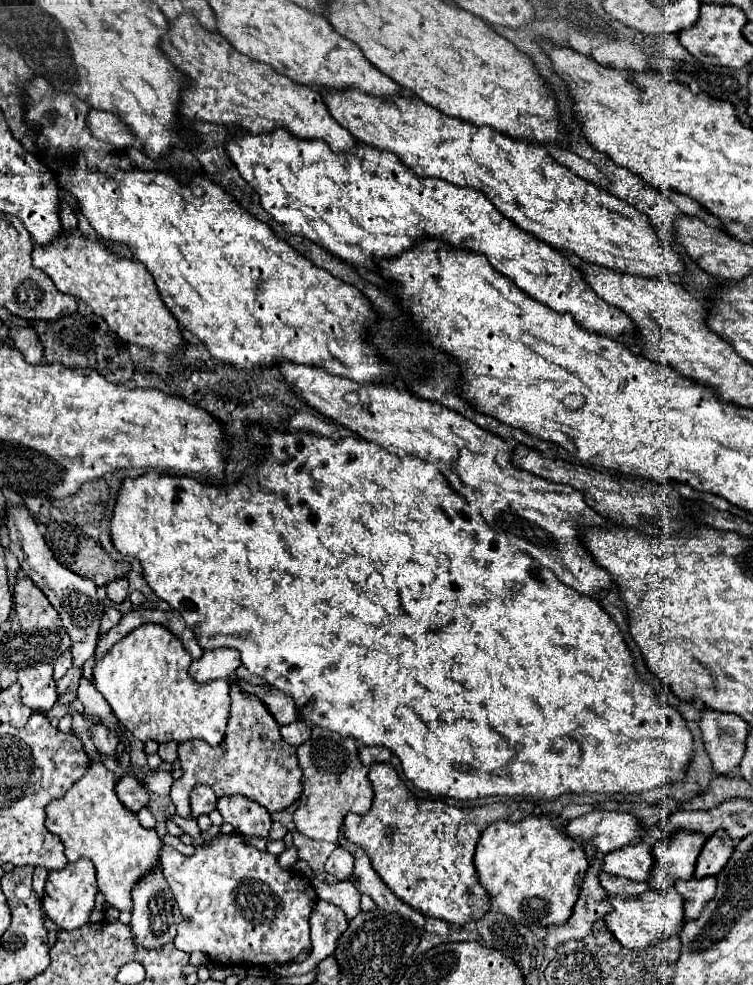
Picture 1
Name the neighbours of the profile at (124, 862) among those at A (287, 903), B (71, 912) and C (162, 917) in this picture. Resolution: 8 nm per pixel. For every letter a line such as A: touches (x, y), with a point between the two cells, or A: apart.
A: touches (160, 852)
B: touches (94, 868)
C: touches (137, 881)

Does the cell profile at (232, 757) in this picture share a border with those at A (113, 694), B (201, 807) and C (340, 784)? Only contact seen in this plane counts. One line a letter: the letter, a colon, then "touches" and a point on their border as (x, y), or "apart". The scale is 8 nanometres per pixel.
A: touches (226, 725)
B: touches (194, 787)
C: touches (301, 771)

